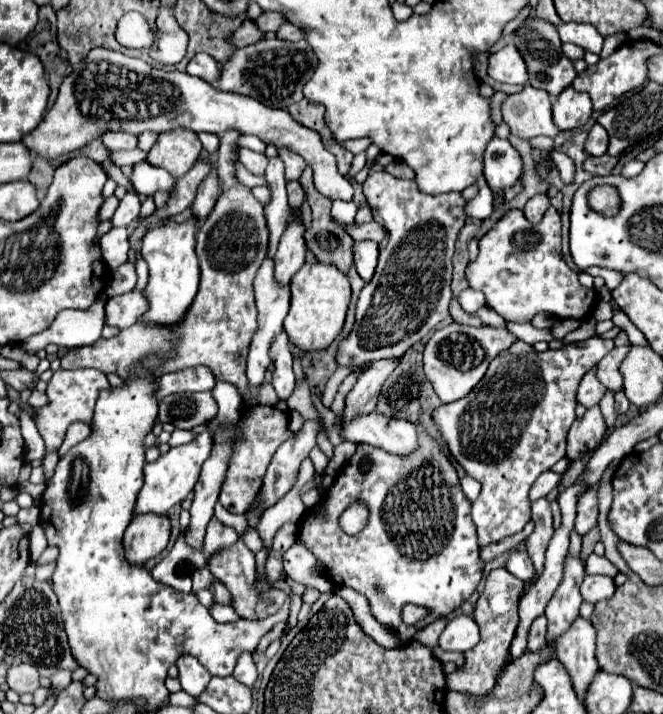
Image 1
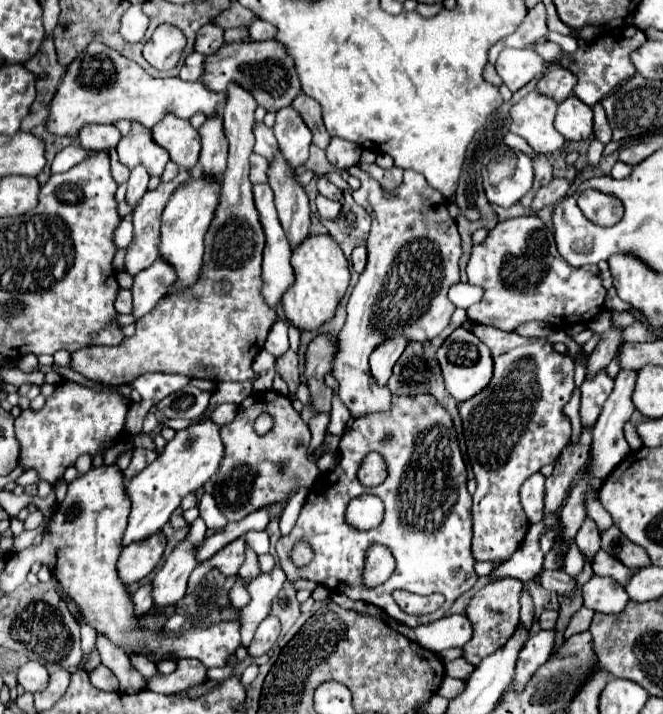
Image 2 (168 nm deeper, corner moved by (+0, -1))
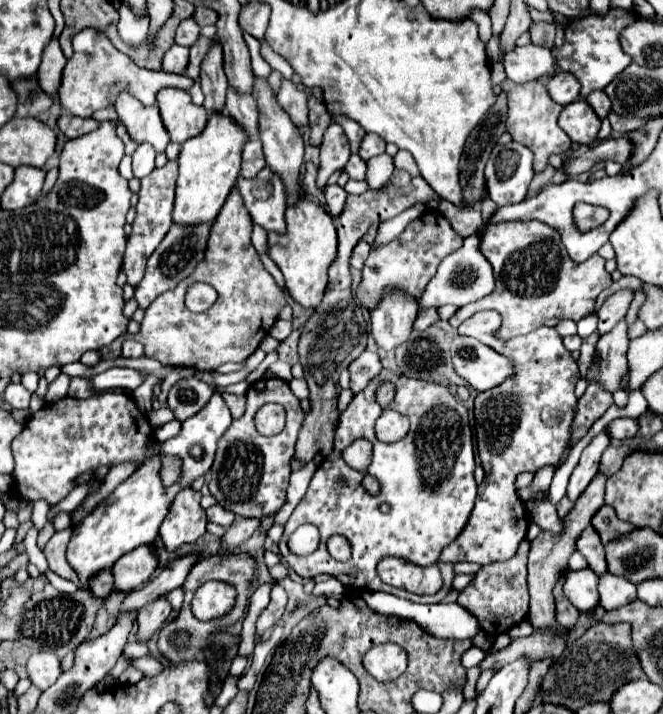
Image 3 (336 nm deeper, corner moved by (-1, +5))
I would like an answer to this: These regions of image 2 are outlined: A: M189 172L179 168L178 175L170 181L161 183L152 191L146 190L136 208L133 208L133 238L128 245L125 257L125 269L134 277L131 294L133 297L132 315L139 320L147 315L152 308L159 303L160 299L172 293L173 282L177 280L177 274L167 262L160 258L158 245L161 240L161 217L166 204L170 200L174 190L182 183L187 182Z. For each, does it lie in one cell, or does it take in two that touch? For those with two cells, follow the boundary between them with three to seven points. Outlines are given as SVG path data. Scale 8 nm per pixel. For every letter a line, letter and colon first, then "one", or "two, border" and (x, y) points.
A: two, border (159, 258), (146, 267), (133, 276)

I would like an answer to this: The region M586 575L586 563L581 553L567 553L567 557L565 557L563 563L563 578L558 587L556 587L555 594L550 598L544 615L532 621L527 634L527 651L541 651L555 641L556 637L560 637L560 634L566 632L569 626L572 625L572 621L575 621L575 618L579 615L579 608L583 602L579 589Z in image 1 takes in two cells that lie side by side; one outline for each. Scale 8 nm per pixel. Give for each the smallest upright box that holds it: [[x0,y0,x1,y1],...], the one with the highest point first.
[[544,553,586,644],[527,615,549,652]]

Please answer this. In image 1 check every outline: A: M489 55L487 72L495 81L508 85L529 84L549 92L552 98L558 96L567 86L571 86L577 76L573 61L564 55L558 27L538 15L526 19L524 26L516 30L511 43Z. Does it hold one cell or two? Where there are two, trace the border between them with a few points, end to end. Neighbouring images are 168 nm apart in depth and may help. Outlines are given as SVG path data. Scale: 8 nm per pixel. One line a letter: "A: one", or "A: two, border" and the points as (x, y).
A: two, border (510, 44), (519, 52), (526, 66), (528, 83)

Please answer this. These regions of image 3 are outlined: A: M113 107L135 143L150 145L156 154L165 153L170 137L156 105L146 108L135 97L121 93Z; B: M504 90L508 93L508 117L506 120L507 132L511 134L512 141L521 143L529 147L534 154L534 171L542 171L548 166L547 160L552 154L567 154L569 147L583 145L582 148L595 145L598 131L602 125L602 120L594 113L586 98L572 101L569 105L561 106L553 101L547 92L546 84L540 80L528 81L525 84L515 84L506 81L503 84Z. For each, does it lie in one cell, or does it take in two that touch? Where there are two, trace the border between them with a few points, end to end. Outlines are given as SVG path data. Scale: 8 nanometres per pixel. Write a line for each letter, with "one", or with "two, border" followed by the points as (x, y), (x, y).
A: one
B: two, border (562, 106), (557, 117), (557, 123), (570, 138), (573, 145)

